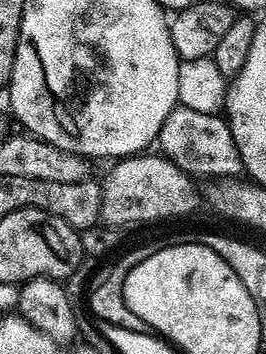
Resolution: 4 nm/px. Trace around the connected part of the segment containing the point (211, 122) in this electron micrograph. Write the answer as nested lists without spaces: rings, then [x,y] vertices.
[[[177,104],[170,115],[166,115],[166,123],[162,123],[158,138],[159,152],[168,160],[176,164],[182,172],[200,177],[228,177],[224,179],[236,179],[244,173],[244,164],[238,155],[238,147],[234,143],[234,135],[230,131],[227,120],[223,116],[211,113],[202,115],[202,111],[190,111],[190,107]]]

